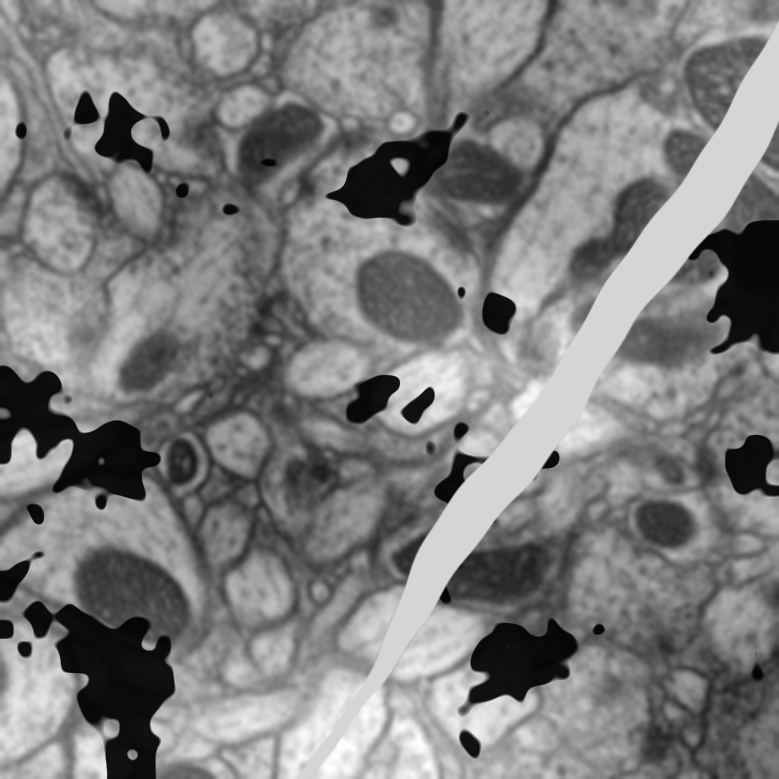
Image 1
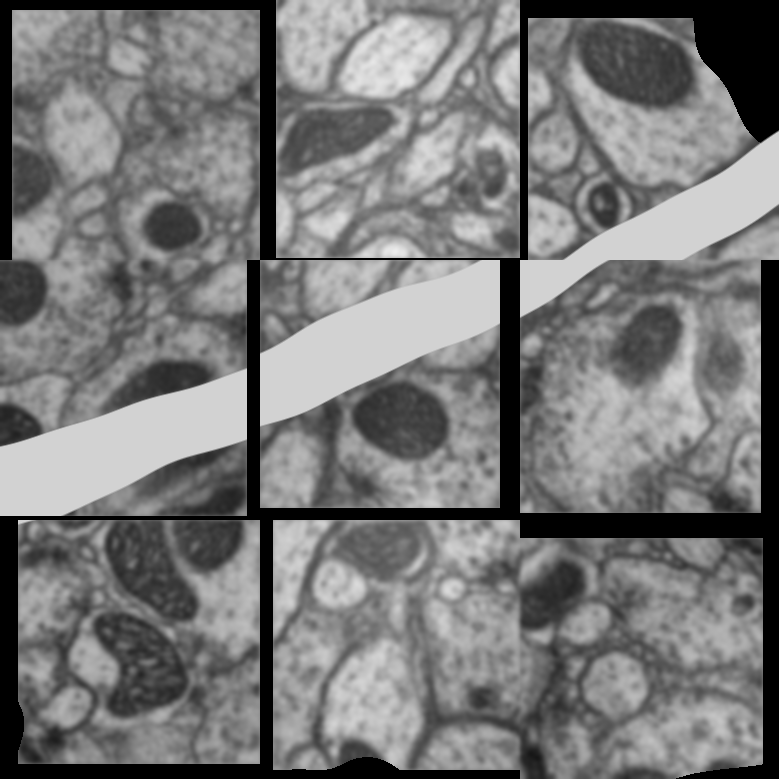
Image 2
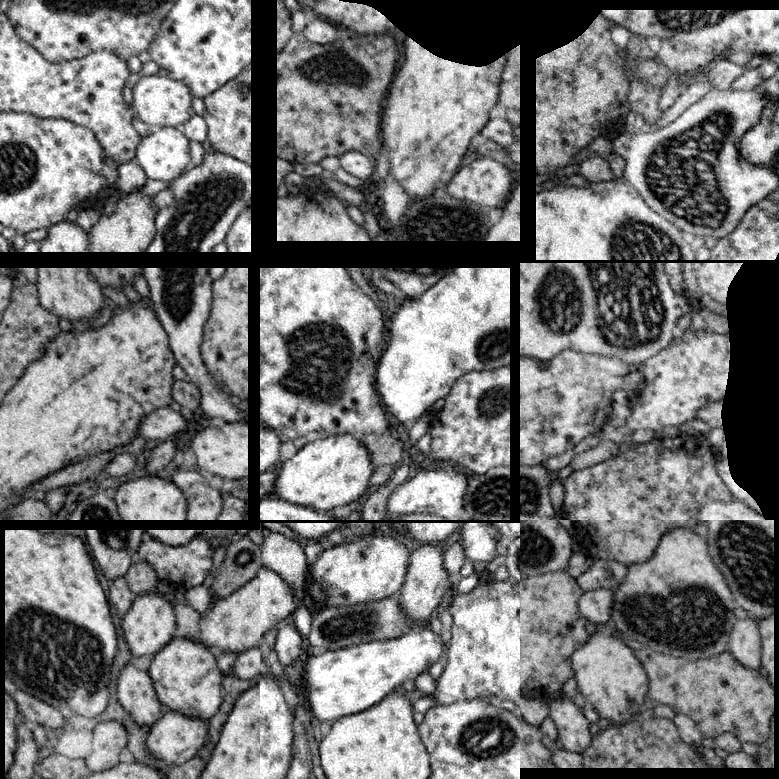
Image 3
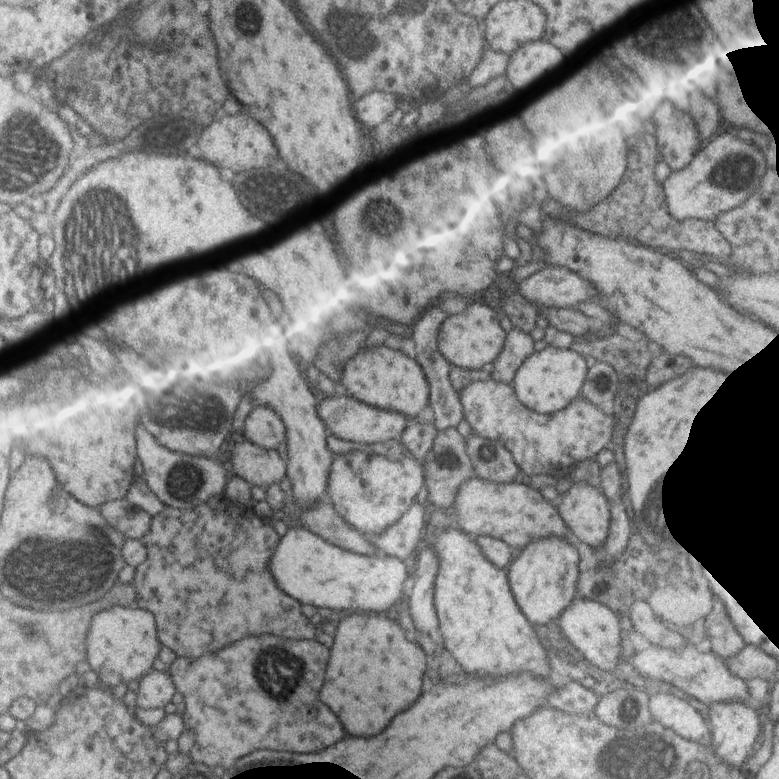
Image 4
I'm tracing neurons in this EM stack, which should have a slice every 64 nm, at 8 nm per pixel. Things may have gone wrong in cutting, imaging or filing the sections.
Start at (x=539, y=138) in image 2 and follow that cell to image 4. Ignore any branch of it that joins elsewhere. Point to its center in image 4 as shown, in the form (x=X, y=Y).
(x=583, y=508)

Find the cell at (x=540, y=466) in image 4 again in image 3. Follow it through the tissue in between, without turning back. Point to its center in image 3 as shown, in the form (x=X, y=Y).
(x=187, y=566)

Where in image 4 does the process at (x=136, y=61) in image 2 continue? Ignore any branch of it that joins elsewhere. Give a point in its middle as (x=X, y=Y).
(x=156, y=689)

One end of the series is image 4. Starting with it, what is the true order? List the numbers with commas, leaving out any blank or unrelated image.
4, 3, 1, 2

